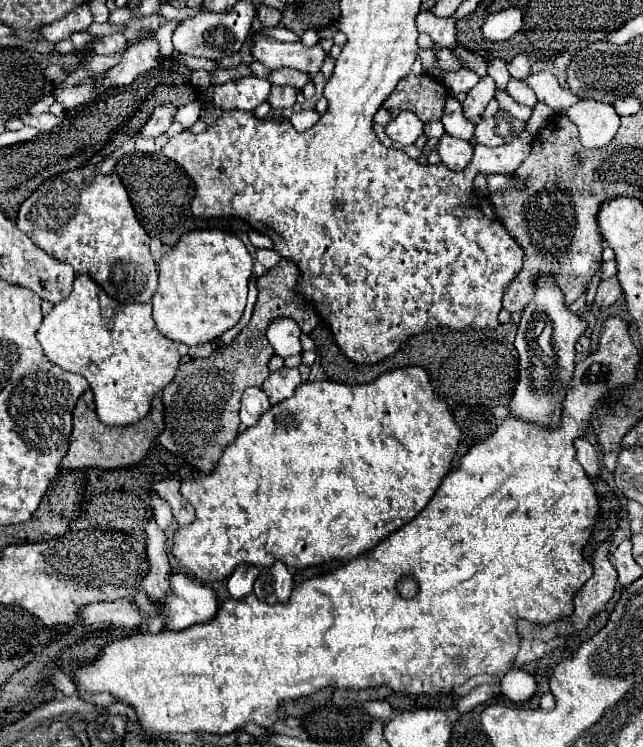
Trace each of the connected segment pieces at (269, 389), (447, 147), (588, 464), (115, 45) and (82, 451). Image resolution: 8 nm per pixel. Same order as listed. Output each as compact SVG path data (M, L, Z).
M279 369L275 373L271 373L265 383L263 383L263 391L269 397L269 403L275 405L287 397L291 397L297 389L297 385L301 383L299 379L299 371L297 369Z
M443 133L439 137L439 143L437 143L437 153L441 155L441 161L447 167L453 167L457 171L469 163L469 159L473 155L473 147L469 141L463 141L463 139L457 139L453 135Z
M579 437L579 439L575 439L575 449L577 449L577 461L581 463L581 467L589 475L597 475L601 471L601 465L599 465L599 457L597 457L595 445L589 445L589 441Z
M111 33L107 37L99 37L93 41L93 53L99 55L123 55L129 47L129 41L123 33Z
M87 389L75 405L69 449L67 449L65 459L61 461L61 467L69 467L69 469L89 469L89 467L119 469L119 467L129 467L129 465L139 463L141 457L145 457L145 453L149 451L151 443L161 433L161 427L163 427L161 411L163 411L161 397L157 395L151 403L151 411L139 423L133 423L129 427L109 427L97 419L95 405L93 405L93 393Z

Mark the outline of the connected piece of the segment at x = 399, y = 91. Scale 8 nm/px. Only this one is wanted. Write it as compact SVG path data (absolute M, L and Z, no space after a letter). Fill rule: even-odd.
M409 73L397 83L395 91L383 101L383 109L387 109L391 115L409 109L425 123L431 119L441 119L447 97L449 91L441 81L429 77L427 73L423 75Z

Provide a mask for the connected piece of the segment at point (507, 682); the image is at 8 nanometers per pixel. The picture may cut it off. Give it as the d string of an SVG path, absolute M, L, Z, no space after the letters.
M511 669L501 677L501 693L513 703L523 703L535 693L535 679L527 671Z

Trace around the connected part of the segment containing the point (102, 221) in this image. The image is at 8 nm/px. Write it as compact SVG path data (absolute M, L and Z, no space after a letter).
M85 165L53 175L21 203L17 227L47 255L69 263L77 275L89 275L119 303L149 303L157 289L149 235L137 221L129 195L115 173L101 175L95 165Z

